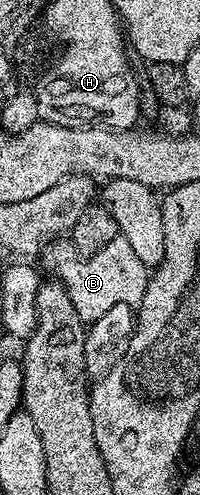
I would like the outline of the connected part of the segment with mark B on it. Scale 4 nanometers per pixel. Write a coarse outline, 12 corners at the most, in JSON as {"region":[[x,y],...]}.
{"region":[[122,237],[82,257],[53,241],[39,259],[88,325],[136,304],[150,268]]}

